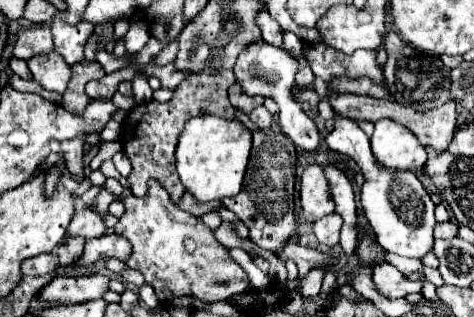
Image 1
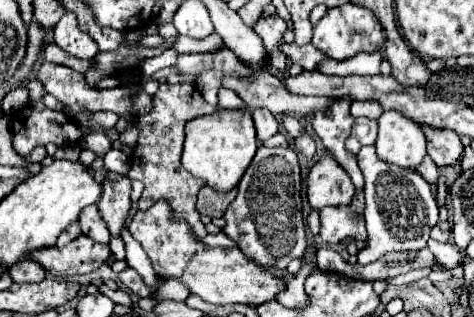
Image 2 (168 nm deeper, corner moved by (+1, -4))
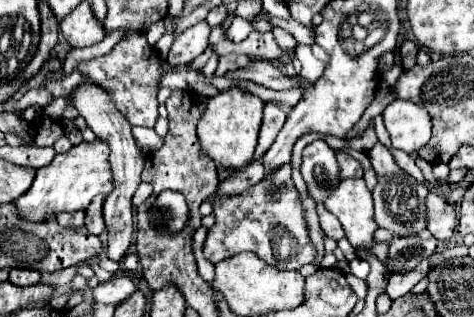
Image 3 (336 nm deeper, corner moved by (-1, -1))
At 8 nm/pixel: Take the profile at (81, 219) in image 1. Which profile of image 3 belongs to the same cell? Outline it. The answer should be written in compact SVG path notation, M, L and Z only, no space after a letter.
M96 197L86 209L86 229L92 235L100 235L106 229L104 219L102 219L102 203L104 203L104 197Z

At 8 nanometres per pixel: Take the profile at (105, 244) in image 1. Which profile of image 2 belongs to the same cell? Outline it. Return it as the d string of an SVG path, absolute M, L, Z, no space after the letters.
M82 234L64 248L50 246L48 250L36 250L36 254L28 254L28 260L38 262L56 278L72 278L98 270L108 256L110 248L106 244L92 242L92 238Z

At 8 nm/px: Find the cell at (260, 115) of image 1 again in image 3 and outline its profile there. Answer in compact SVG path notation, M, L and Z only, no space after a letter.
M266 103L264 105L260 139L258 139L258 147L256 147L256 155L254 157L260 157L260 155L264 155L268 151L270 143L276 139L276 135L282 129L284 121L286 121L286 109L282 109L276 103Z

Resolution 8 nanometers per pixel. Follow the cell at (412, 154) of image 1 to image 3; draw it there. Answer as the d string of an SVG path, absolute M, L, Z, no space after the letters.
M396 99L384 109L382 117L394 149L416 153L428 143L432 123L430 115L422 107L404 99Z

